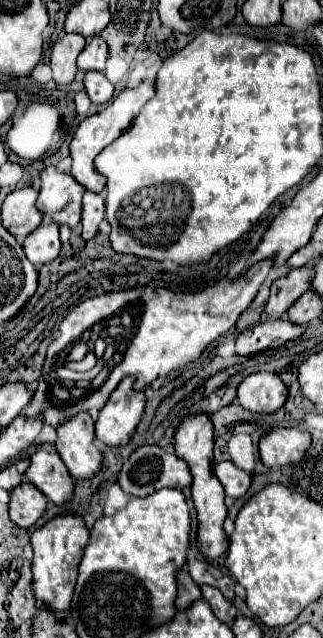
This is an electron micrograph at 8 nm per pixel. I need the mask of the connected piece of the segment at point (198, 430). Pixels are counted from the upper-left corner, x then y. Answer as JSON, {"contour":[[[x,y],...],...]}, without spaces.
{"contour":[[[196,412],[186,416],[174,434],[174,452],[180,460],[184,460],[192,472],[192,500],[198,510],[198,532],[196,532],[196,546],[208,558],[214,560],[228,550],[228,538],[222,528],[226,518],[226,504],[224,504],[224,488],[214,476],[212,470],[212,448],[214,448],[214,426],[210,414]]]}

